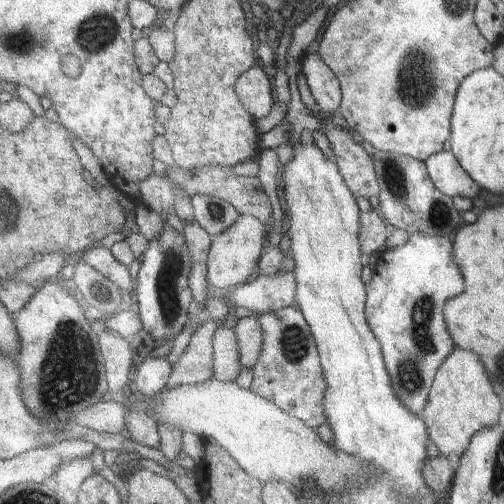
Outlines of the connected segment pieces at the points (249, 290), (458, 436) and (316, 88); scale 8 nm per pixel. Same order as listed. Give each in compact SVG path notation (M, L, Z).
M295 270L279 271L273 276L257 273L246 284L227 290L225 300L231 310L245 308L259 317L293 306L298 286Z
M457 346L439 368L427 398L423 418L427 422L430 438L441 448L445 457L454 457L456 460L469 450L471 438L477 432L499 424L499 416L503 410L499 394L495 392L495 386L481 358Z
M318 53L307 55L302 65L302 72L305 73L311 93L319 104L319 110L331 116L338 114L344 98L335 72Z

